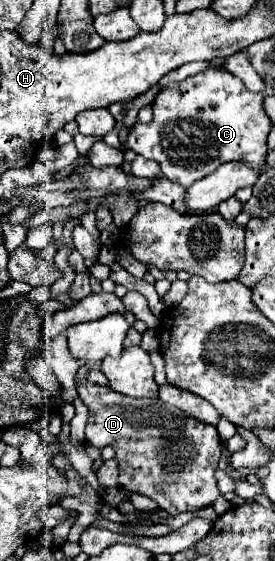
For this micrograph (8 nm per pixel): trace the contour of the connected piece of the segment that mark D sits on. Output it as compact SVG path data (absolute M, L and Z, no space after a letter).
M88 379L76 381L76 389L80 399L88 405L90 417L86 425L86 441L98 449L112 445L118 455L118 467L120 467L120 487L128 491L142 493L150 499L154 499L160 509L168 511L170 515L176 515L180 511L196 511L202 505L212 503L220 491L216 487L214 471L220 461L220 435L216 427L200 423L182 411L176 411L176 407L168 407L168 403L160 403L160 399L124 399L124 395L96 385Z

